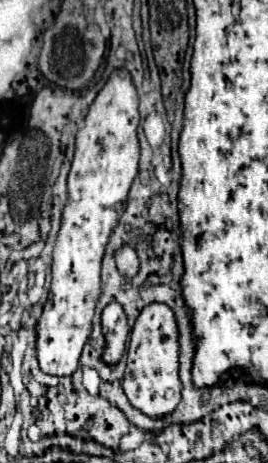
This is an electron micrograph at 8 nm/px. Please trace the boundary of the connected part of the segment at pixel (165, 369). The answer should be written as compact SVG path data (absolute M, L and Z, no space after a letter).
M165 303L147 305L131 331L129 357L125 369L125 393L133 407L147 415L171 413L181 401L181 379L179 379L179 331L177 321Z

